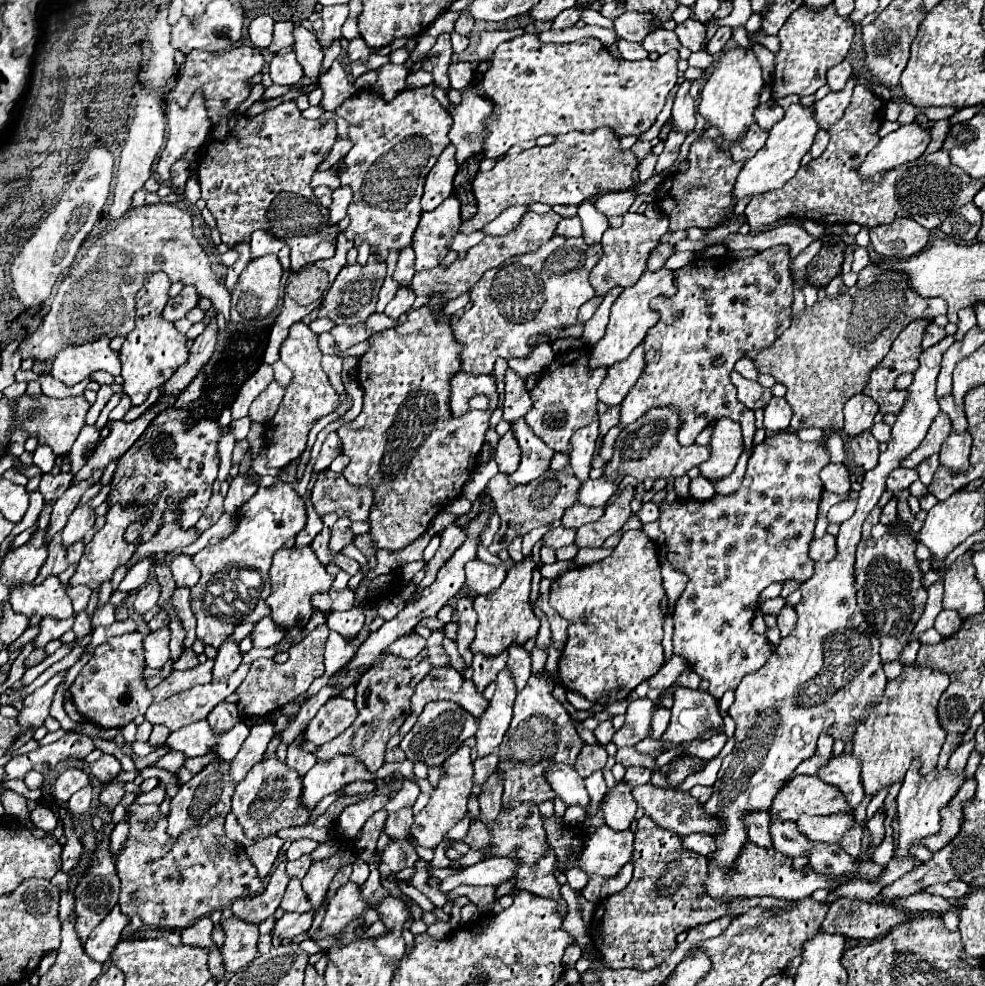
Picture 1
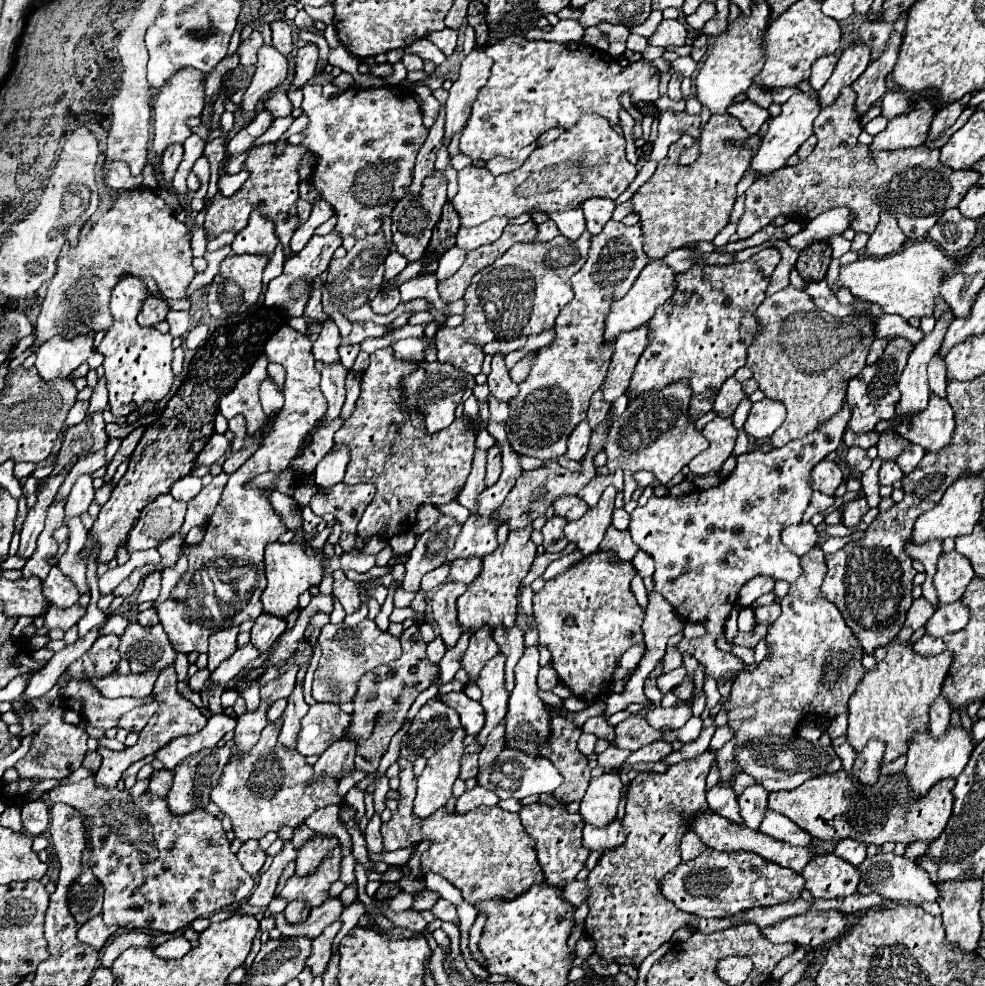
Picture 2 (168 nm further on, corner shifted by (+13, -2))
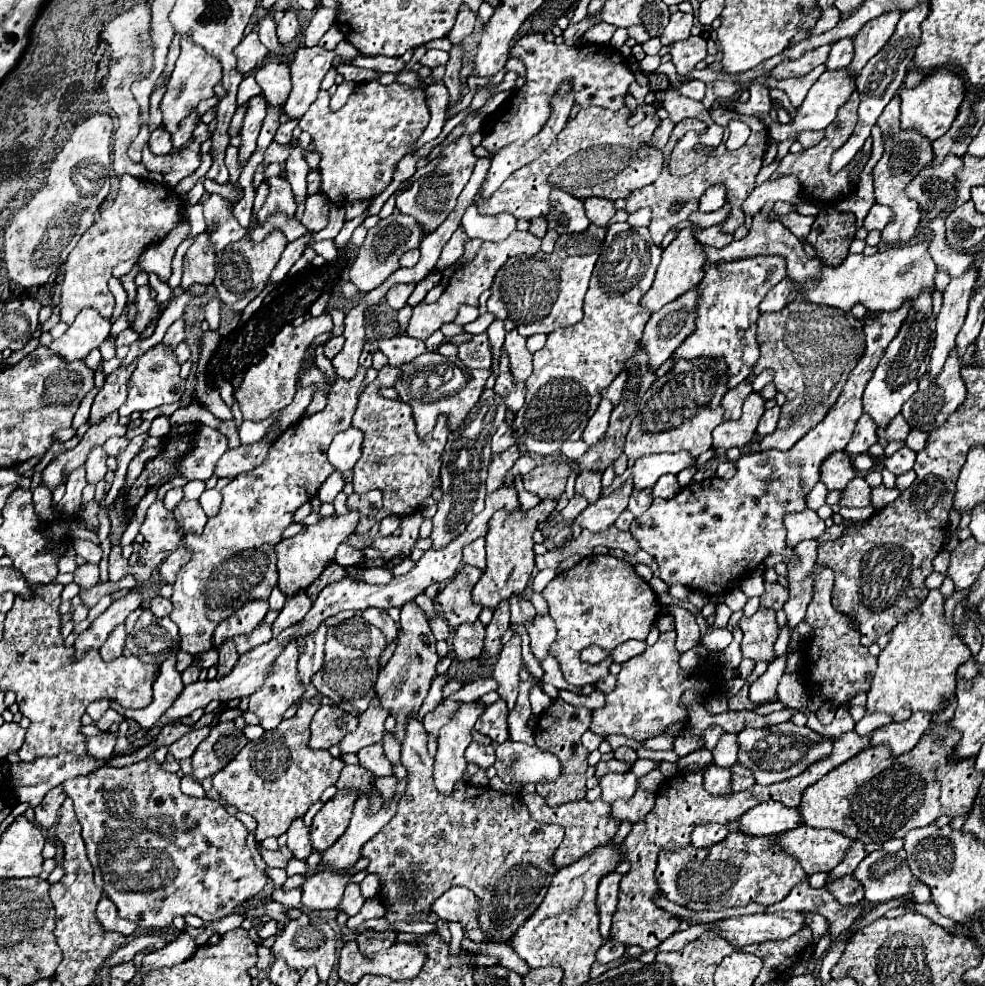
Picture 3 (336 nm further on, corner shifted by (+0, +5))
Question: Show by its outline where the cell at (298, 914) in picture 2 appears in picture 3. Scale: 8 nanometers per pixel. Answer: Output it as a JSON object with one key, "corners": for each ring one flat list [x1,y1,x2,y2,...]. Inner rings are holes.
{"corners":[[363,870,354,877,342,877,336,873,316,873,310,879,306,879,302,887,302,905,308,911,328,911,328,909,338,909,344,887,350,882,359,884,366,877,367,871]]}

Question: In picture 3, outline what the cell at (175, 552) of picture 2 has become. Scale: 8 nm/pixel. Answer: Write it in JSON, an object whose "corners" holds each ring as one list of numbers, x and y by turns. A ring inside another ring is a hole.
{"corners":[[182,499,182,505,178,505,178,509,174,509,174,519,178,521,178,529,182,531,182,535,186,535,186,533,200,535,208,521,200,503,188,501,188,499]]}

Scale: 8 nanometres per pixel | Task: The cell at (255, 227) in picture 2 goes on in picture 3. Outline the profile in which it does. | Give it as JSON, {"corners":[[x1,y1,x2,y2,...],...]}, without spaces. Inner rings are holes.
{"corners":[[270,177,268,183,270,183,270,195,258,213,258,223,262,225,272,213,278,213,278,211,286,213,288,217,294,217,296,201,294,201,294,193,290,189,290,183,280,177]]}

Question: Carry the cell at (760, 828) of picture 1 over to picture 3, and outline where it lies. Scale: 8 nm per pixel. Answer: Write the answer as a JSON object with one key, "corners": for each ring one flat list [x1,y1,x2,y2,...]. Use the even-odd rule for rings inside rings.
{"corners":[[710,765,706,769,704,785,712,795,730,795,732,793,732,773,730,773,730,769]]}

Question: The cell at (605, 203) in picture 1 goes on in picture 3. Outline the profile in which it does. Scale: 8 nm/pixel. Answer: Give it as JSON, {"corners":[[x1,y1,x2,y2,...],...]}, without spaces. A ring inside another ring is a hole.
{"corners":[[588,197,584,201,584,207,586,207,586,215,590,217,590,221,598,227,606,227,612,215,616,213,616,203,604,197]]}

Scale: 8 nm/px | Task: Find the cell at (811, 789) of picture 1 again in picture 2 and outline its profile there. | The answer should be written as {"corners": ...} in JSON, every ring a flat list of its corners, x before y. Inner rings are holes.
{"corners":[[841,770,837,776,817,776,793,790,771,792,769,808,793,820,813,838,825,842,839,842,845,838,877,846,885,842,933,842,945,830,953,812,953,786,955,778,941,780,941,784,935,784,921,800,909,800,909,788,905,788,901,772,891,776,881,774,873,786,859,786,857,790,857,784]]}

